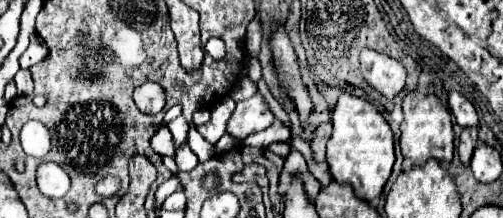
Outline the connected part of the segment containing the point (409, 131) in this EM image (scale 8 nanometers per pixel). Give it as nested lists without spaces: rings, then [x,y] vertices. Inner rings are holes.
[[[419,90],[407,92],[403,98],[405,118],[401,122],[401,152],[405,158],[411,158],[415,166],[425,164],[429,158],[437,158],[443,164],[453,160],[453,122],[449,110],[435,94],[421,94]]]

